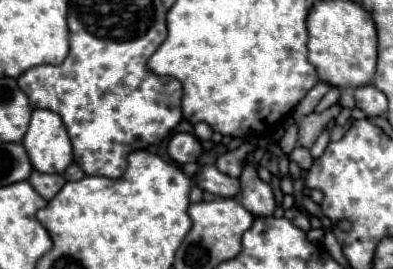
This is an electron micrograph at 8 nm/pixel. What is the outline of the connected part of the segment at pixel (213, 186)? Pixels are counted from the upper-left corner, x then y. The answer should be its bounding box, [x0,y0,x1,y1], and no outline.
[197,165,241,197]

